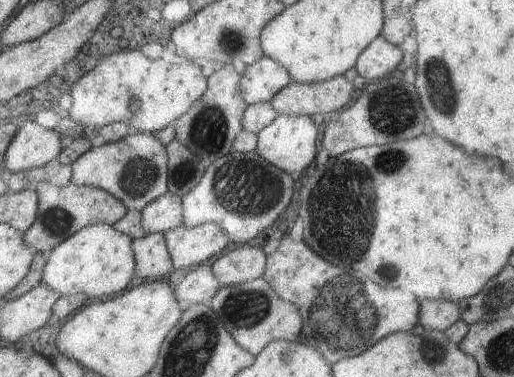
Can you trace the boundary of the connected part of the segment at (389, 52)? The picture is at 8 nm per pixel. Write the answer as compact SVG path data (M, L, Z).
M382 34L375 37L370 45L359 55L355 68L358 75L366 81L380 79L384 75L397 73L398 65L402 64L402 50L390 43Z

